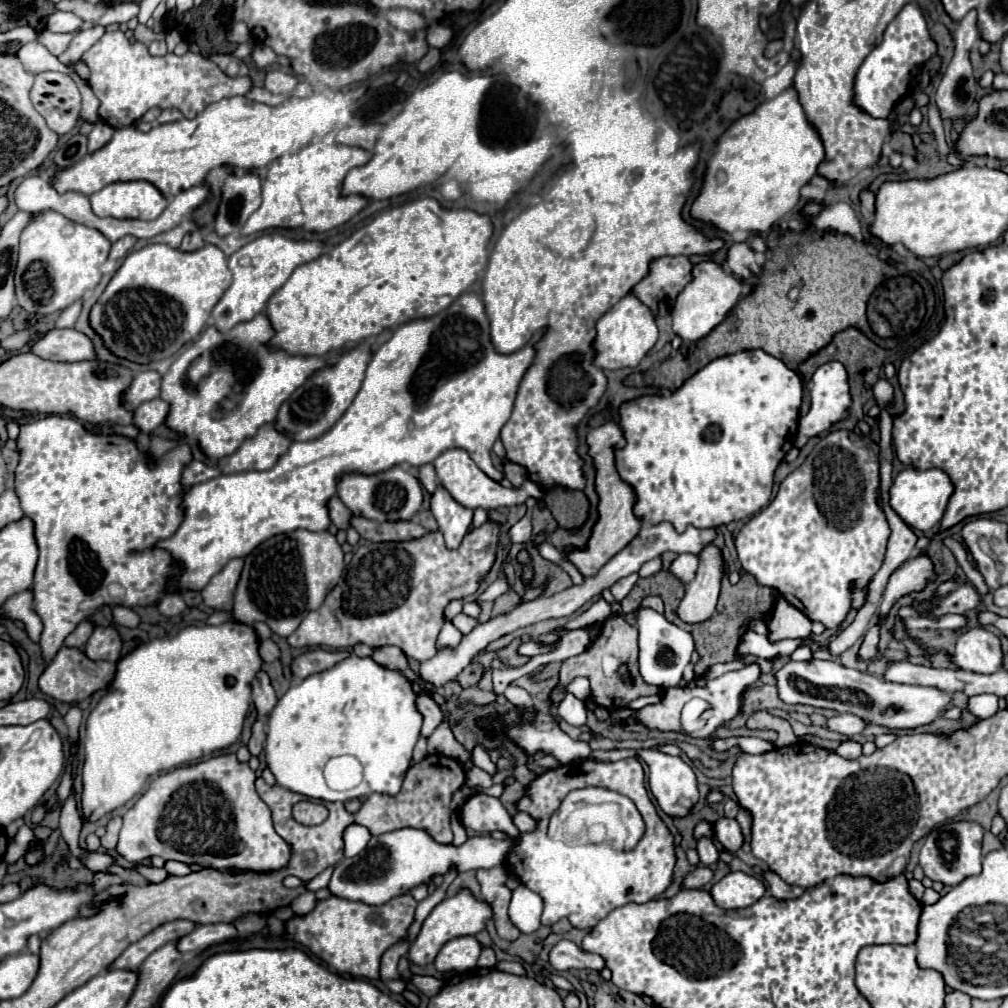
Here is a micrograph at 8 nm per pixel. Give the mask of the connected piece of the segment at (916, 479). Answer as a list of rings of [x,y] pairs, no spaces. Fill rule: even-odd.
[[[911,467],[911,469],[901,471],[901,473],[897,475],[897,479],[893,481],[891,491],[889,491],[889,493],[891,493],[889,503],[891,503],[891,507],[895,509],[895,513],[897,513],[911,529],[929,531],[929,529],[933,529],[933,527],[941,521],[941,517],[943,517],[943,513],[945,513],[945,509],[947,509],[947,503],[949,503],[949,499],[951,499],[951,495],[953,495],[953,491],[955,491],[955,487],[953,487],[949,475],[947,475],[945,471],[941,471],[941,469],[917,471],[917,469]]]

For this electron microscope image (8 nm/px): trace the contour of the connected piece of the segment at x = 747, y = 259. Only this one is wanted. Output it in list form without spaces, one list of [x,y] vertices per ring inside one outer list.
[[[747,241],[743,243],[733,243],[727,251],[727,267],[731,269],[731,273],[735,277],[739,277],[741,281],[747,281],[753,275],[759,275],[761,267],[755,259],[755,251],[749,247]]]

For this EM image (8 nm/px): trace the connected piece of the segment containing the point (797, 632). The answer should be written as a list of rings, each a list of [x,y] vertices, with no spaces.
[[[779,597],[769,617],[769,641],[807,637],[811,635],[811,621],[805,613],[793,607],[785,597]]]

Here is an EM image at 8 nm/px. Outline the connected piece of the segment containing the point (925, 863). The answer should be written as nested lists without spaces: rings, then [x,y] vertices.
[[[973,821],[943,823],[925,837],[925,843],[919,853],[919,865],[923,867],[929,879],[941,881],[943,885],[957,885],[963,879],[981,873],[981,839],[983,829]]]

